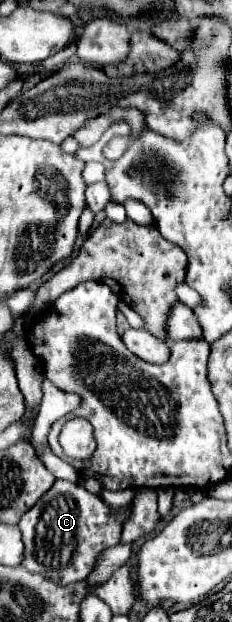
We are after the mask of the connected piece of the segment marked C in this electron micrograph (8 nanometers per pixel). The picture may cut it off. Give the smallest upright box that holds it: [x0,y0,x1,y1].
[19,480,129,586]

